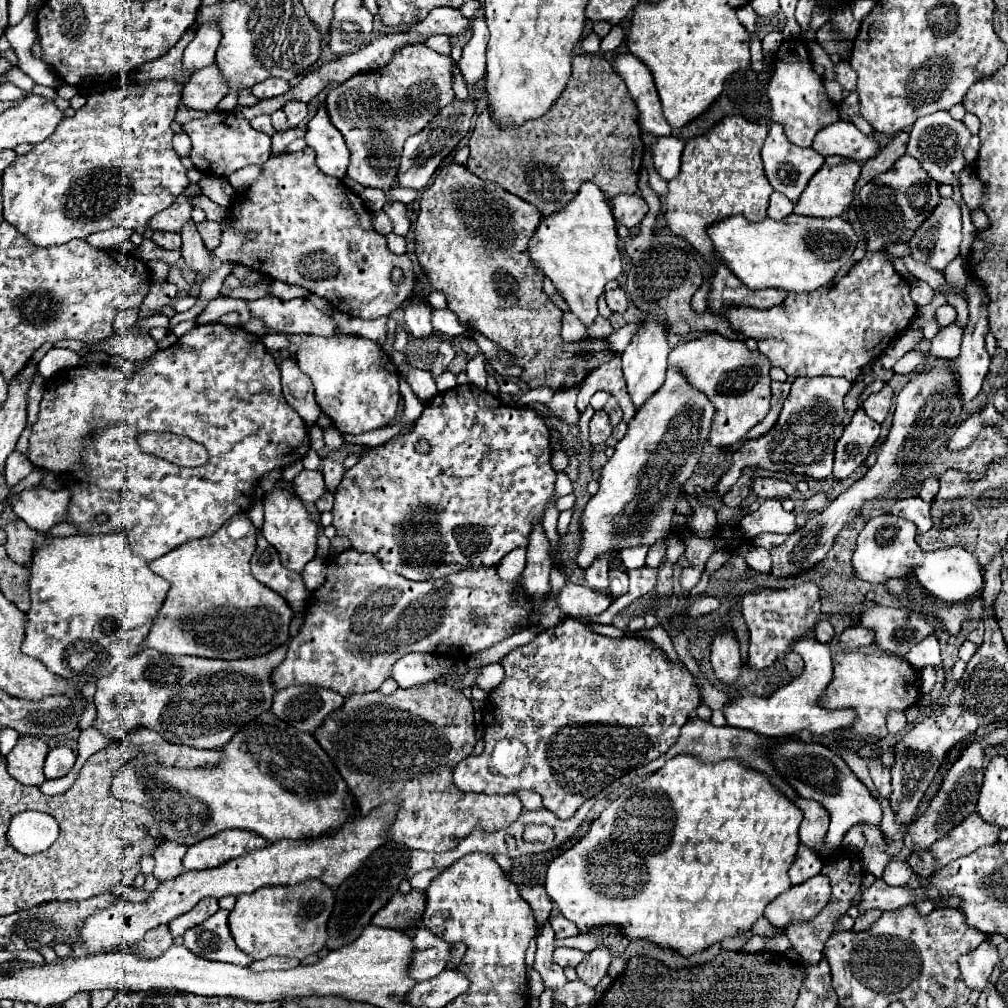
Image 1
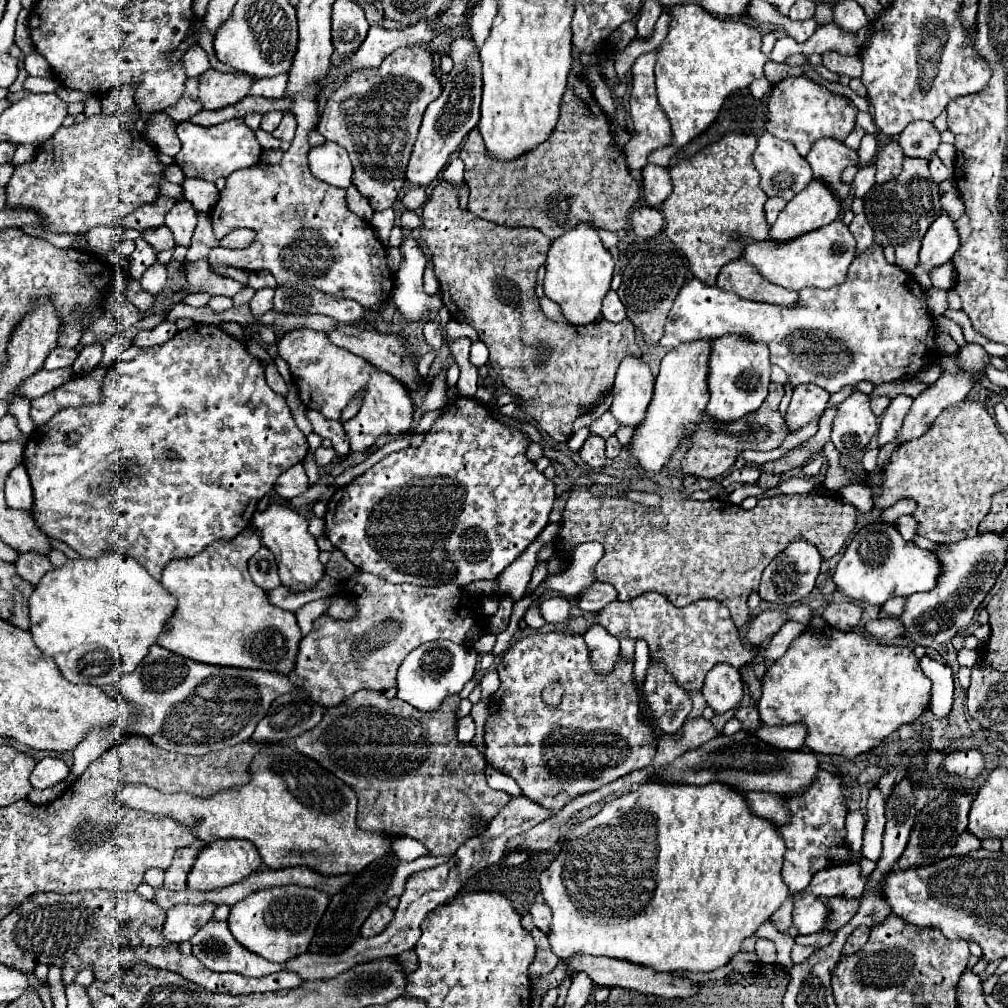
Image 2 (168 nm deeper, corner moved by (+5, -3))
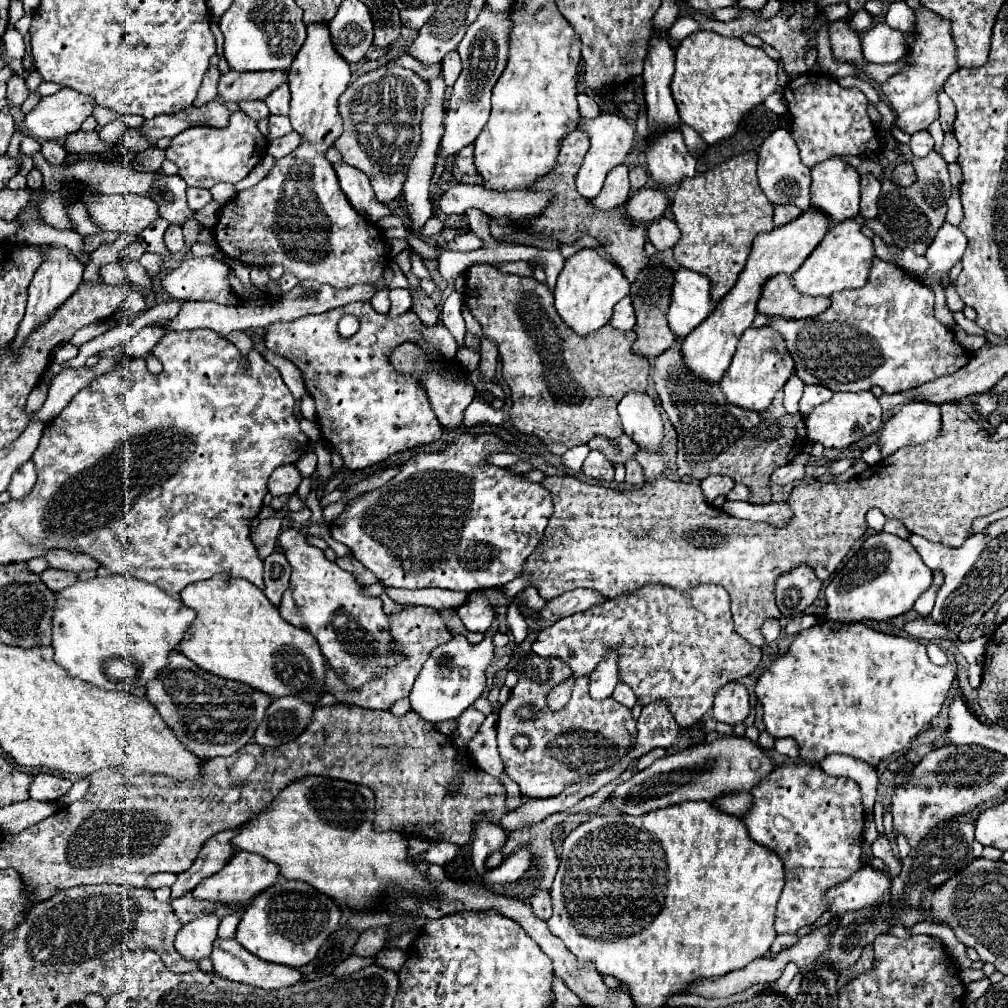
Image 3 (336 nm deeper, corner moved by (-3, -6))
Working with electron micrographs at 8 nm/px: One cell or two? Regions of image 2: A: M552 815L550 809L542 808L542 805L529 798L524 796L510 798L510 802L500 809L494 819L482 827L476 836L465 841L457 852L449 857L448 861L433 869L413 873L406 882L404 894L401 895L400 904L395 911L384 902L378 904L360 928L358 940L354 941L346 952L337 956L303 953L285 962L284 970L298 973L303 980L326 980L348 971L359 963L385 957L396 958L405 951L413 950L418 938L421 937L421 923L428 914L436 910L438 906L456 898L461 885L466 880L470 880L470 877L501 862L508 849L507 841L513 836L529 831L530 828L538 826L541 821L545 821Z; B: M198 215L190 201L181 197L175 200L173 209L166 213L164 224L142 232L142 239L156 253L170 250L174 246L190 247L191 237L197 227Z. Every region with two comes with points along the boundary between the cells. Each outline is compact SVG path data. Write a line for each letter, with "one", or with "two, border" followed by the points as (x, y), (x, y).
A: two, border (395, 911), (380, 932), (369, 937), (360, 936)
B: two, border (162, 224), (172, 234), (176, 245)

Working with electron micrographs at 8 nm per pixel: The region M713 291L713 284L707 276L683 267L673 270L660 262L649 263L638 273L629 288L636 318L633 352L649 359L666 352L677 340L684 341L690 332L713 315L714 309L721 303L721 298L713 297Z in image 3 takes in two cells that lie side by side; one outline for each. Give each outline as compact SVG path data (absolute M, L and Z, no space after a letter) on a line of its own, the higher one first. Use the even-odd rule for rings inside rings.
M649 263L644 267L638 276L636 276L629 288L629 295L635 313L636 324L633 332L636 334L636 340L632 346L635 354L649 358L658 357L674 343L677 342L675 334L671 332L668 323L668 309L671 303L671 290L675 284L675 270L662 264Z
M680 267L675 270L675 284L671 290L668 323L678 342L684 341L713 315L721 298L713 297L714 287L707 276Z

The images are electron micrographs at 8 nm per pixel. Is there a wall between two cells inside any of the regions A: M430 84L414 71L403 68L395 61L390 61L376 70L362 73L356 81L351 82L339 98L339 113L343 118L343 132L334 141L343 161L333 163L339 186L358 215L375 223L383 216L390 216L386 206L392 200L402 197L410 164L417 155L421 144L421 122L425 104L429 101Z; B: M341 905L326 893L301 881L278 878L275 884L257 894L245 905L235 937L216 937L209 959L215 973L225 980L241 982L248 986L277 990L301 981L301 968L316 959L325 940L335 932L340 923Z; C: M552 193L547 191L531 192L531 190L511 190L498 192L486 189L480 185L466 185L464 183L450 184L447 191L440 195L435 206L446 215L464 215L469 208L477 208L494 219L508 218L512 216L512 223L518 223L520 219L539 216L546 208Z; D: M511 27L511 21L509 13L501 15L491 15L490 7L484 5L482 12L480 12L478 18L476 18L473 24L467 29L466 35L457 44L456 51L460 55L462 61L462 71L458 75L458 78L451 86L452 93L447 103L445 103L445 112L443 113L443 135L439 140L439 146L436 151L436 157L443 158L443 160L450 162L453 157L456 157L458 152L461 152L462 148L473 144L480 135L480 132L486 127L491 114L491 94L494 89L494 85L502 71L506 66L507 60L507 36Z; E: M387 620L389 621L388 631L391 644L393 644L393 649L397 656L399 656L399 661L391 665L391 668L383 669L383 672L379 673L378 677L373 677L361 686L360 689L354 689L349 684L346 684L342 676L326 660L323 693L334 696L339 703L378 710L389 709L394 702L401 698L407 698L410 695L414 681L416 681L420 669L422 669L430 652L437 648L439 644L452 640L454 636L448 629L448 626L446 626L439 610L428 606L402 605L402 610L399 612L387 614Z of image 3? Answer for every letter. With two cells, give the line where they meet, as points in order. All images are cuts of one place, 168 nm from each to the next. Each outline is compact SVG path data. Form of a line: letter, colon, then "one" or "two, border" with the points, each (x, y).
A: two, border (343, 161), (361, 169), (367, 175), (374, 197), (379, 202), (386, 204)
B: two, border (235, 937), (243, 947), (262, 959), (300, 969)
C: one
D: one
E: one

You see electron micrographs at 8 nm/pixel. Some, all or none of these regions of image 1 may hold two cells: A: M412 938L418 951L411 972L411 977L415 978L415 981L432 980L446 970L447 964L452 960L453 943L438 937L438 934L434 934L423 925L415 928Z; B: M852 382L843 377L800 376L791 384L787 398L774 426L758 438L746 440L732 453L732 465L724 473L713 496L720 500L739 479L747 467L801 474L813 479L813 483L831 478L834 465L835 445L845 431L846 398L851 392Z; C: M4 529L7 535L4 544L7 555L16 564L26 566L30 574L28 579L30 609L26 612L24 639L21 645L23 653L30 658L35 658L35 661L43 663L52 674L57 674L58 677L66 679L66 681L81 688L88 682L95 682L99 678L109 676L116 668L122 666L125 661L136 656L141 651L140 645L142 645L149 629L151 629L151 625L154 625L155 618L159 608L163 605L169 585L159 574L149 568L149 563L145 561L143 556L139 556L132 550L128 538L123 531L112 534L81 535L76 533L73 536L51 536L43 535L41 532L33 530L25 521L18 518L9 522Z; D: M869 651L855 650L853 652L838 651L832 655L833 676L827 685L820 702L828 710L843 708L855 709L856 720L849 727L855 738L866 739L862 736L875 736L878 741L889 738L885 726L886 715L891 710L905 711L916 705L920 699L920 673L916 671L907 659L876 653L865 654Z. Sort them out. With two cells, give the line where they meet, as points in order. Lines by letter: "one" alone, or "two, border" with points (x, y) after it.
A: one
B: one
C: two, border (44, 535), (42, 542), (31, 552), (30, 559), (26, 565)
D: one

